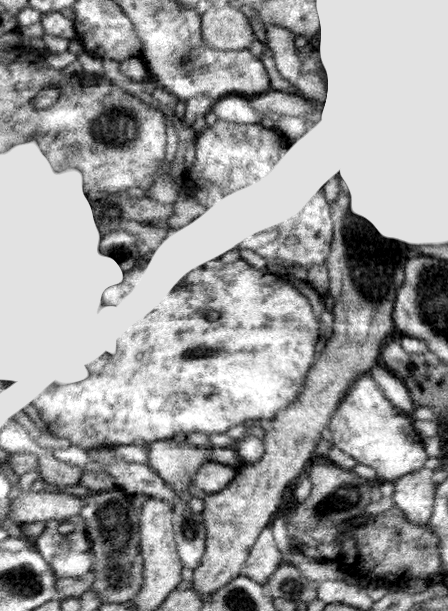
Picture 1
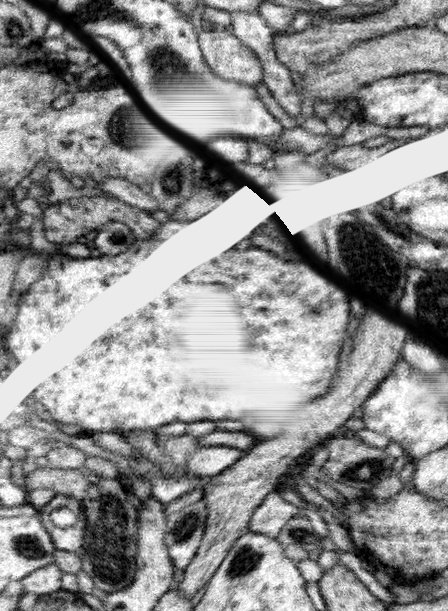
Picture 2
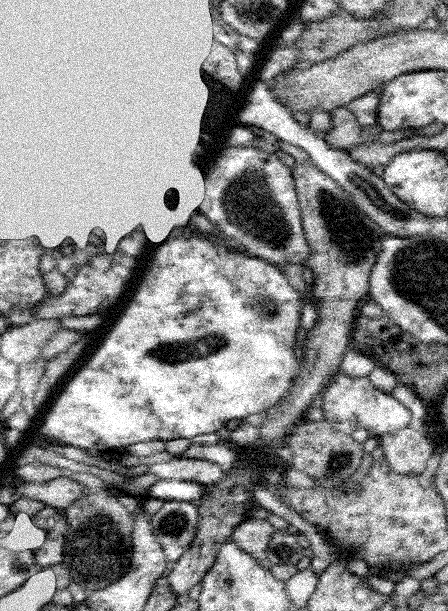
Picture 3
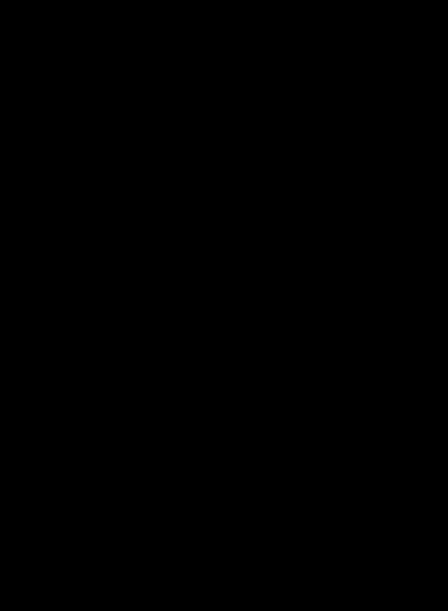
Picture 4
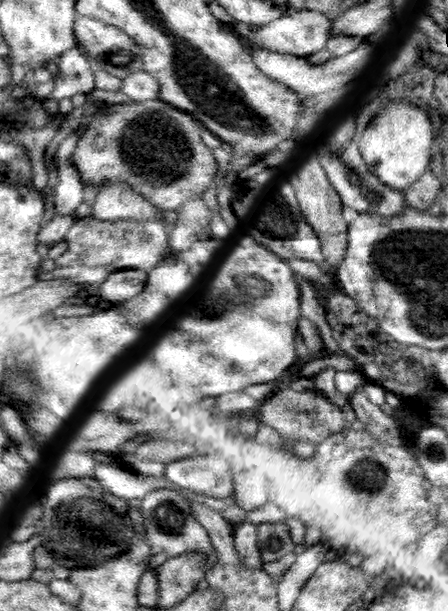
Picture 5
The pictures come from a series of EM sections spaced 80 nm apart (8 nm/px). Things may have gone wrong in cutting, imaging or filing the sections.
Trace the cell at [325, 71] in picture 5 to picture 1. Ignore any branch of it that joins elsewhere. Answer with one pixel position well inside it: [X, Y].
[220, 25]

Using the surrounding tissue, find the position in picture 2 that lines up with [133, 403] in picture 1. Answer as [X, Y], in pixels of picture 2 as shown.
[139, 386]

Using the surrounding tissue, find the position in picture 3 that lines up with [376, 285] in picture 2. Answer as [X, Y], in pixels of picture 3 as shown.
[354, 252]

